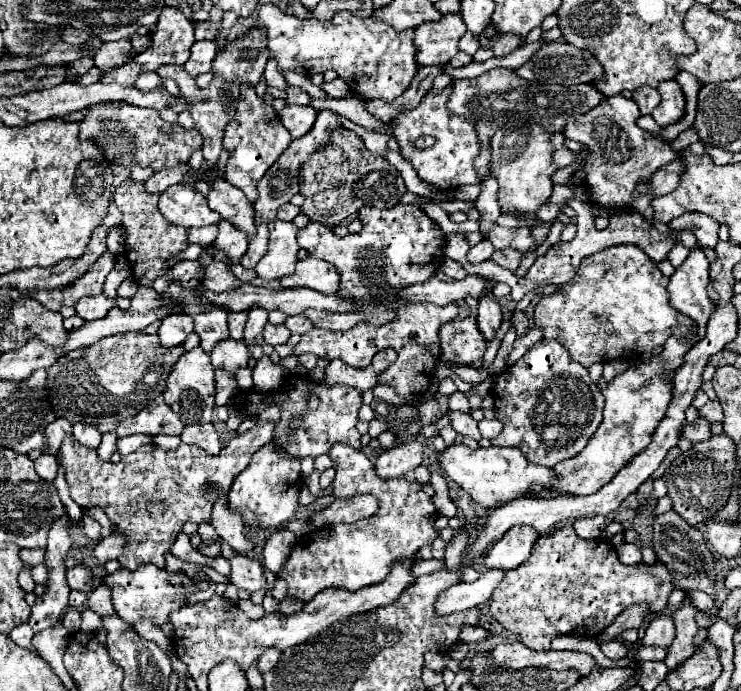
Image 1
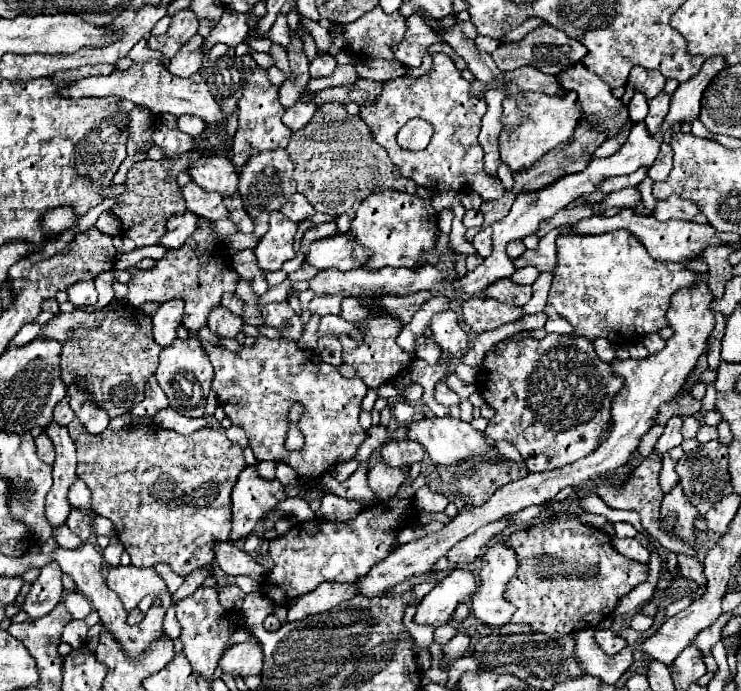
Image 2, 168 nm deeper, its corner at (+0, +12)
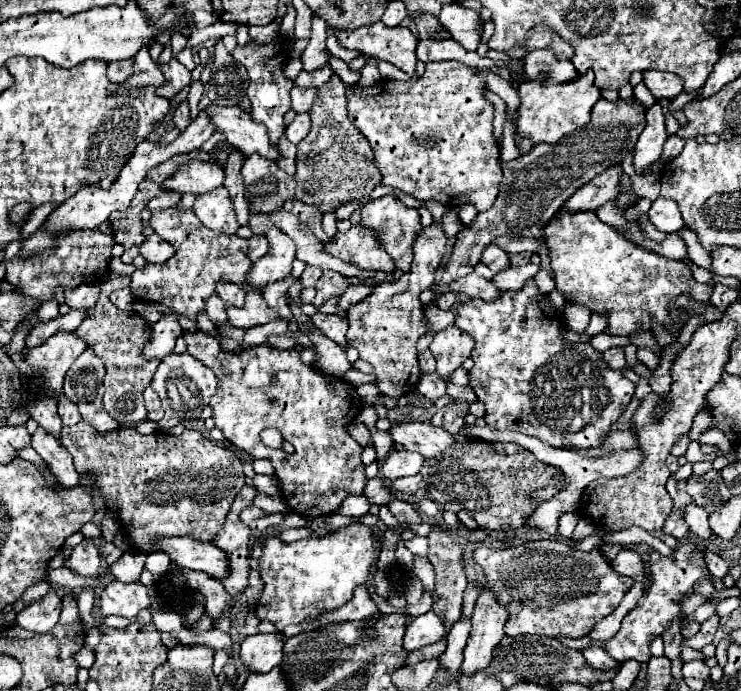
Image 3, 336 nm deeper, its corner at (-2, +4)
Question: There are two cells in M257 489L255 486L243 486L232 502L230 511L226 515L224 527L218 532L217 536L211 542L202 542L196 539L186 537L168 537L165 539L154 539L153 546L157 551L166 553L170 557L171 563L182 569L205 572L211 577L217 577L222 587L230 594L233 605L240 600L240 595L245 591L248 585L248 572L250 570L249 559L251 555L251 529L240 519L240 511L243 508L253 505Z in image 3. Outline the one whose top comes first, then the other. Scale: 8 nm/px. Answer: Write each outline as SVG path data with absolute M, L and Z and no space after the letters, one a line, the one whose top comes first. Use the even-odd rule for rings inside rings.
M243 486L232 502L226 515L224 527L211 540L219 550L223 550L228 560L229 572L220 577L219 581L230 594L233 605L240 600L240 595L248 585L249 559L251 555L251 529L240 519L240 511L253 505L257 489L255 486Z
M168 537L154 539L153 546L157 551L166 553L171 563L182 569L205 572L211 577L226 576L229 572L228 560L223 550L211 542L202 542L186 537Z

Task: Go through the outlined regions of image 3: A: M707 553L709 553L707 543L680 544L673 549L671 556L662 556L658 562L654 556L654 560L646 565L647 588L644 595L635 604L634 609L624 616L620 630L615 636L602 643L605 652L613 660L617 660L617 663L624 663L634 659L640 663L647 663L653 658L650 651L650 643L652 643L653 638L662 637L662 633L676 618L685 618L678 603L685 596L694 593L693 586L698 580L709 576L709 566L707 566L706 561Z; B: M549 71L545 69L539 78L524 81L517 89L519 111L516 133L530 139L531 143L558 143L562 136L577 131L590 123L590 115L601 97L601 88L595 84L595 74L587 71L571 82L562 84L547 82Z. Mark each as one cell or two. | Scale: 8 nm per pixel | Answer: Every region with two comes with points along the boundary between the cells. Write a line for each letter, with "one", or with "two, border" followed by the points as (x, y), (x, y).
A: one
B: one

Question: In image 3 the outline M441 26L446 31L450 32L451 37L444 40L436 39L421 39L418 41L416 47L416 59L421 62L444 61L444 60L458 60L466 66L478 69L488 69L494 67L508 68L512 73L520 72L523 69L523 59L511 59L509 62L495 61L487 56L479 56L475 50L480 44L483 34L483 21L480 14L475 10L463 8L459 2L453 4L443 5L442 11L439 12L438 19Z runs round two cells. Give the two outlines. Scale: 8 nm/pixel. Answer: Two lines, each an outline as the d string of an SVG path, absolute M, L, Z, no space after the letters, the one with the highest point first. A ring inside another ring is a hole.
M459 2L446 4L437 20L465 50L475 51L478 48L484 24L478 12L463 8Z
M421 39L416 47L416 59L421 62L458 60L466 66L478 69L494 67L508 68L512 73L520 72L523 69L523 59L511 59L509 62L495 61L487 56L479 56L475 51L465 50L462 44L456 40L449 39Z

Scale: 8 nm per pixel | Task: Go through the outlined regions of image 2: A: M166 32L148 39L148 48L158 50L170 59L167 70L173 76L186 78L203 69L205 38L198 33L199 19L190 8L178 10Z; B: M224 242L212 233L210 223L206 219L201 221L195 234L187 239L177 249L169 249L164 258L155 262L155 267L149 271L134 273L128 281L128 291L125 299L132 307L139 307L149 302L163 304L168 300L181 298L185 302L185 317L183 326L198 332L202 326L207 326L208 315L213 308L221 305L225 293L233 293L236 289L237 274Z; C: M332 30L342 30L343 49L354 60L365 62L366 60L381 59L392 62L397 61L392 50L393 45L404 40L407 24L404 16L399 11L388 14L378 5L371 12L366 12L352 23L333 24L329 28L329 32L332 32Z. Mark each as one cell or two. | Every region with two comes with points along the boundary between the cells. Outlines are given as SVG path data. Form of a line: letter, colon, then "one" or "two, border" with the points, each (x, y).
A: two, border (196, 32), (183, 46), (170, 59)
B: one
C: one

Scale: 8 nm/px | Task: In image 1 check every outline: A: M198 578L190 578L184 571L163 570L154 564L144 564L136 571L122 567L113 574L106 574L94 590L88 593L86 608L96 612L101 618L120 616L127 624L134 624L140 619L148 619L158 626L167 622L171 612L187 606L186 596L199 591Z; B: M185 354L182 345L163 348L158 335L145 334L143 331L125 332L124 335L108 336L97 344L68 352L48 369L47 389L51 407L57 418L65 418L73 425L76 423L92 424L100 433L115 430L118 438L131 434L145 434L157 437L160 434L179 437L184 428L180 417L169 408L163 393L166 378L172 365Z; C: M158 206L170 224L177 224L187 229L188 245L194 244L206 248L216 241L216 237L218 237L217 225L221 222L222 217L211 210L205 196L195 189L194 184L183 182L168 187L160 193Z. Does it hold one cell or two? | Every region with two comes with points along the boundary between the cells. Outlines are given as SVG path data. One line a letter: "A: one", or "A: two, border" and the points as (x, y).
A: two, border (101, 580), (107, 583), (111, 590), (114, 614)
B: two, border (162, 395), (157, 395), (141, 410), (124, 419), (115, 428), (115, 431)
C: two, border (216, 225), (192, 226), (187, 229)

